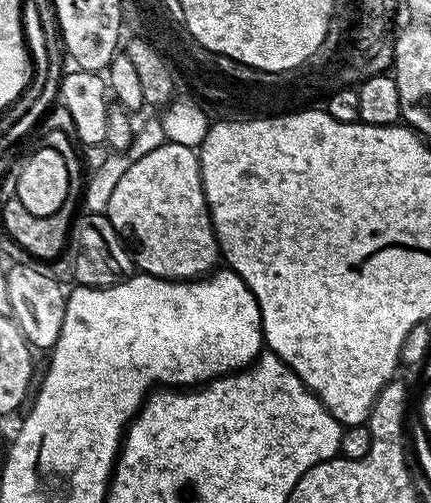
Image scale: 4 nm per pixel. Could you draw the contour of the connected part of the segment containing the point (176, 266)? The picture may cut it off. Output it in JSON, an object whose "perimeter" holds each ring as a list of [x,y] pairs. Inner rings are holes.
{"perimeter":[[[167,141],[160,148],[140,156],[140,160],[132,163],[128,172],[120,176],[116,188],[112,188],[104,213],[123,242],[132,247],[135,267],[141,273],[157,278],[193,280],[209,275],[219,265],[218,238],[214,234],[214,225],[210,223],[197,149]]]}

